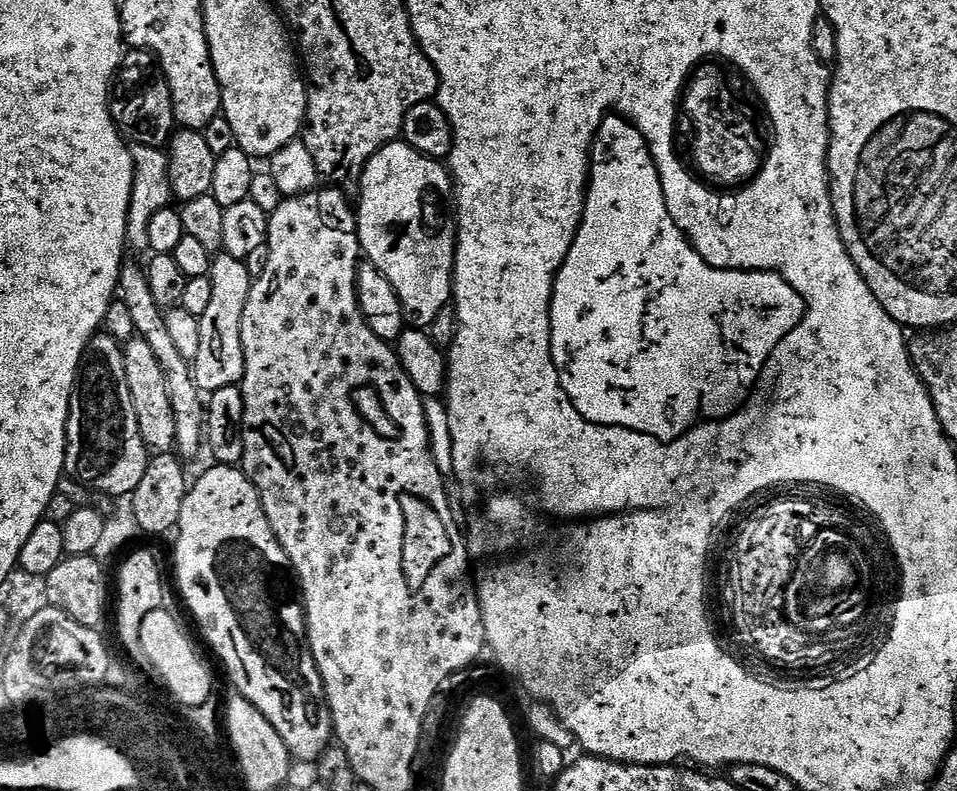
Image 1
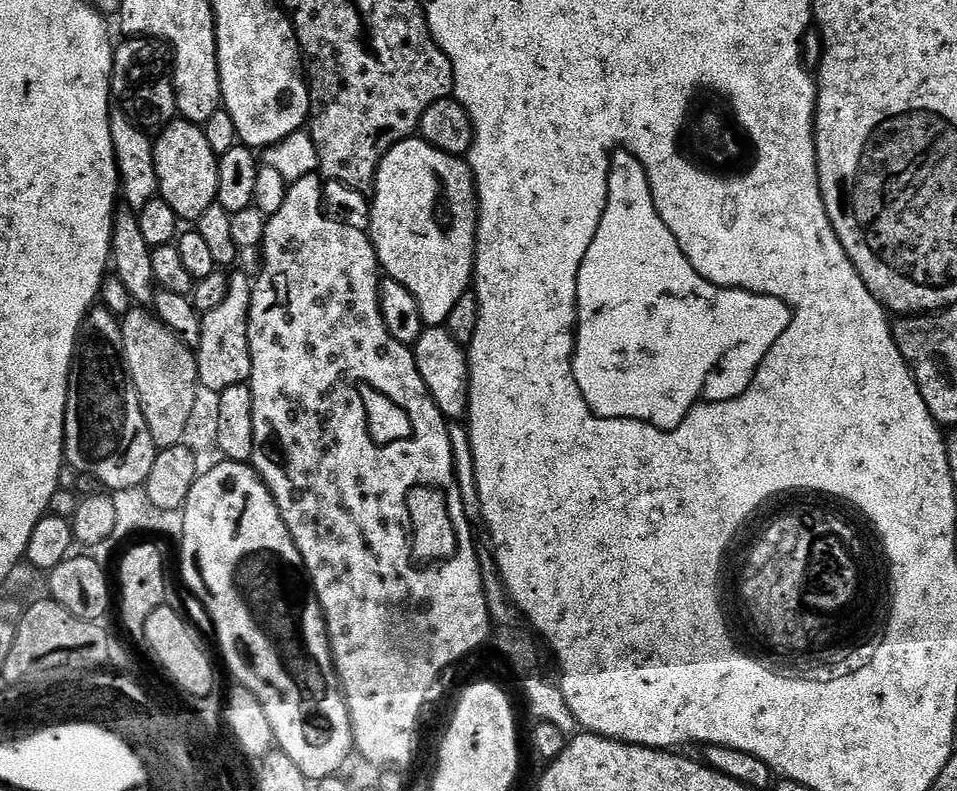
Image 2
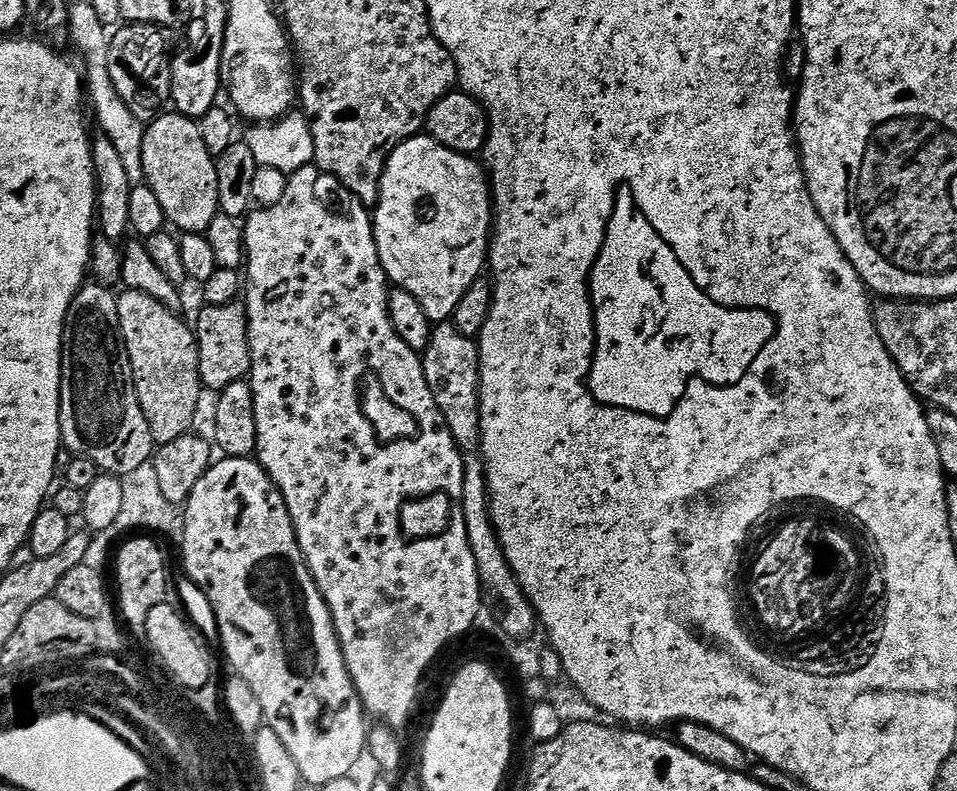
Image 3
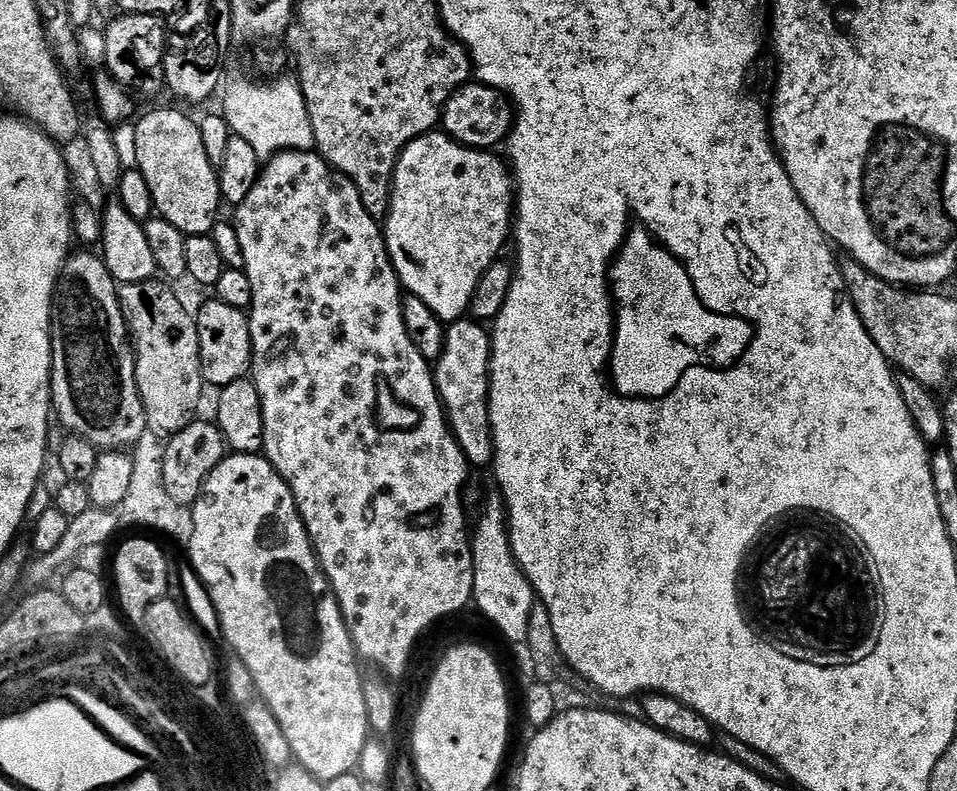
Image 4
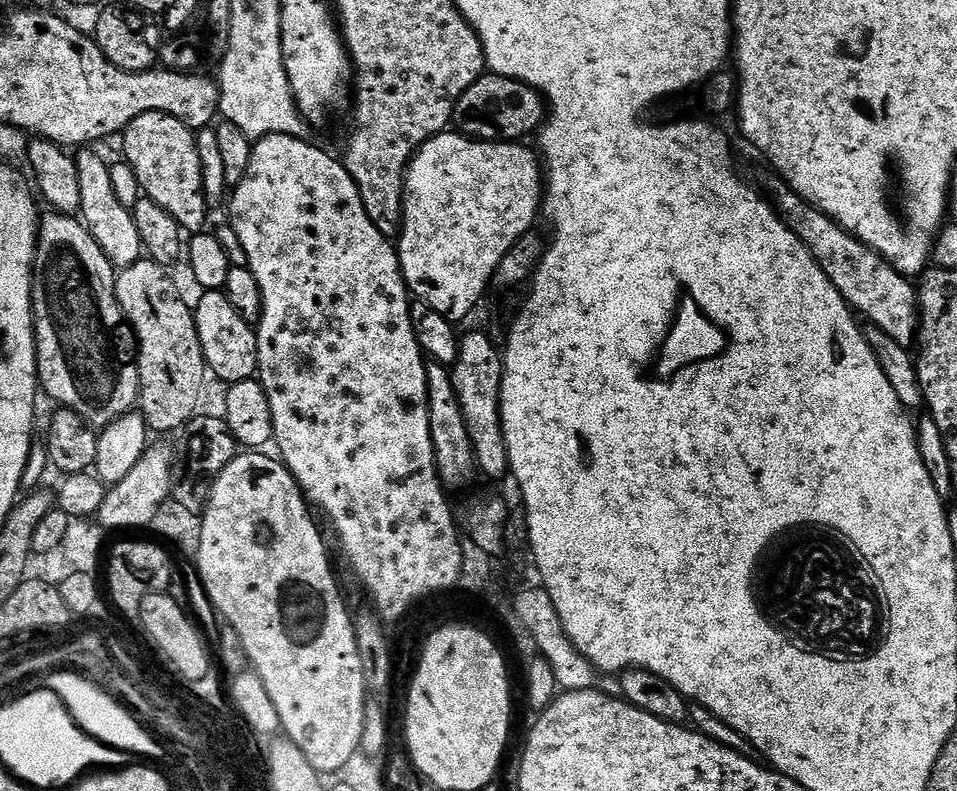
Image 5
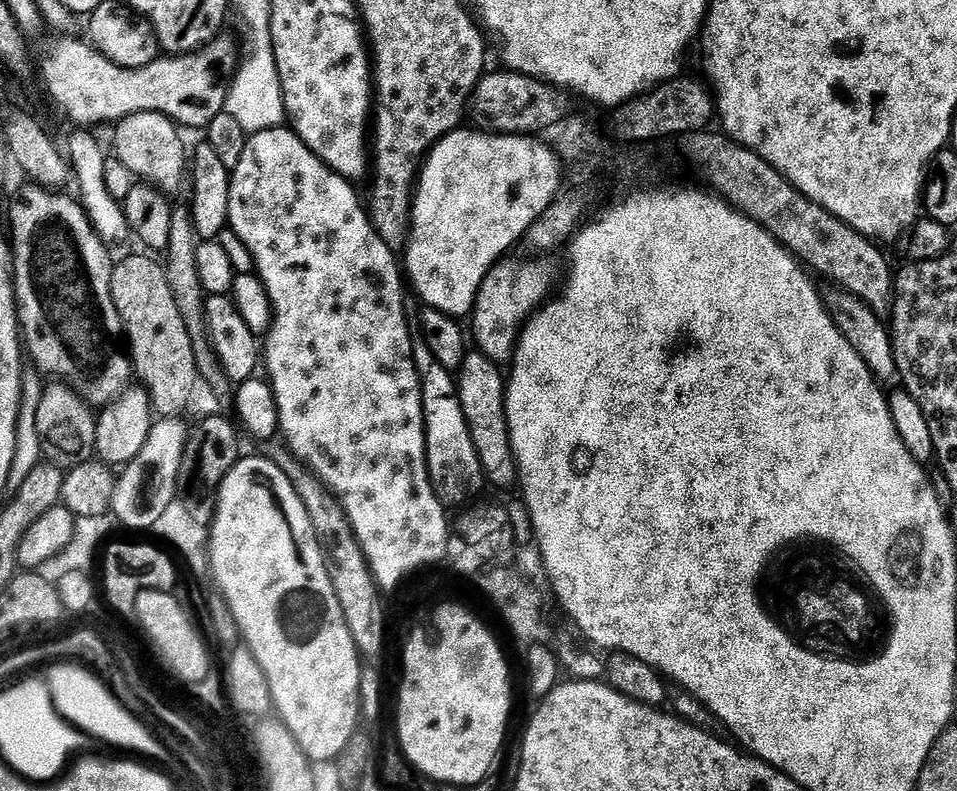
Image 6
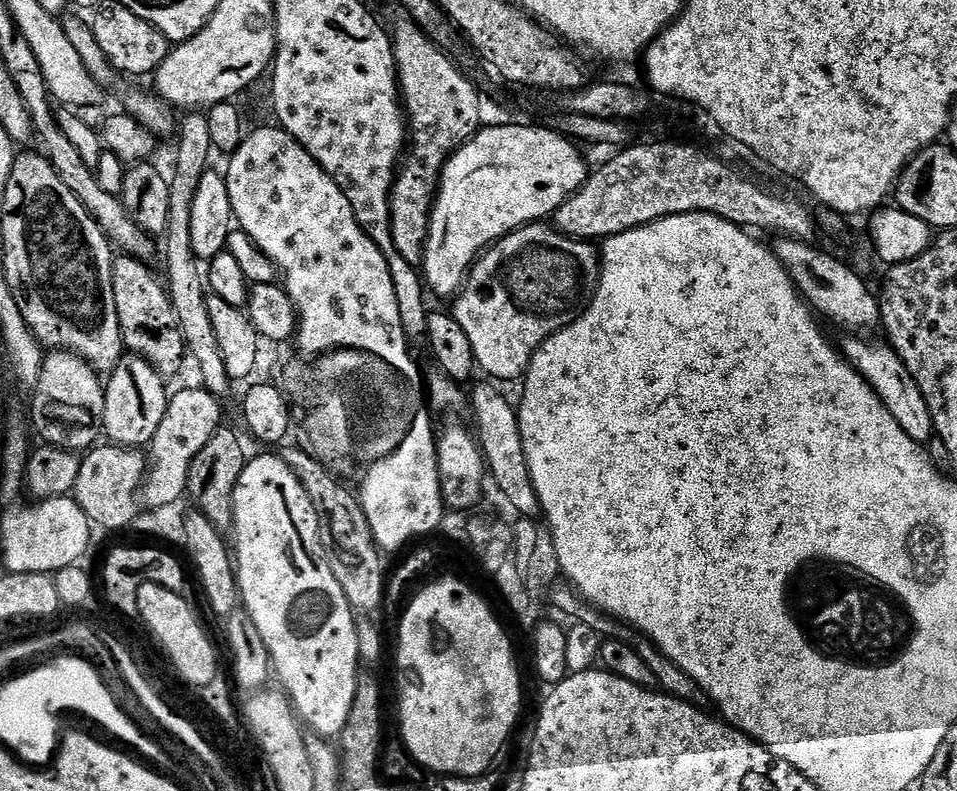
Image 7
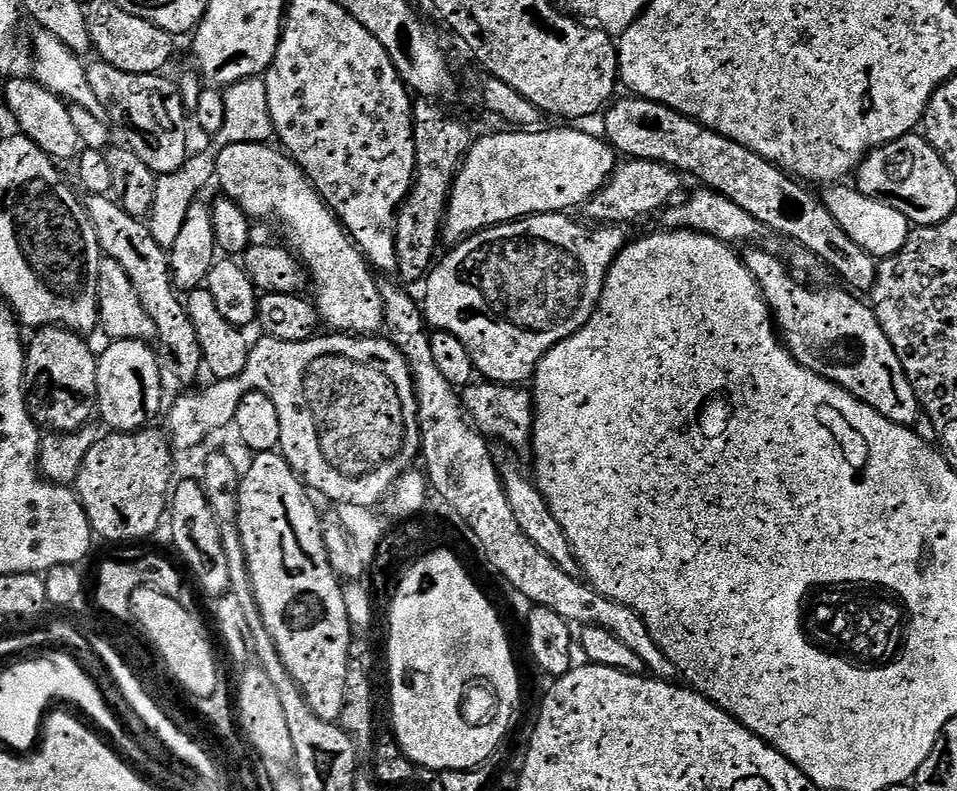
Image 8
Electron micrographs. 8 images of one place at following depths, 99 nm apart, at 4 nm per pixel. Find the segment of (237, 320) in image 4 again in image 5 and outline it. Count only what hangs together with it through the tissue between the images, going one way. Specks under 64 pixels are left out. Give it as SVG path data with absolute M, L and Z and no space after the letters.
M216 290L207 293L200 308L194 313L207 371L213 377L216 375L218 379L225 380L225 385L228 386L253 379L257 375L260 363L256 341L257 329L248 325L249 317L232 305L227 295Z

